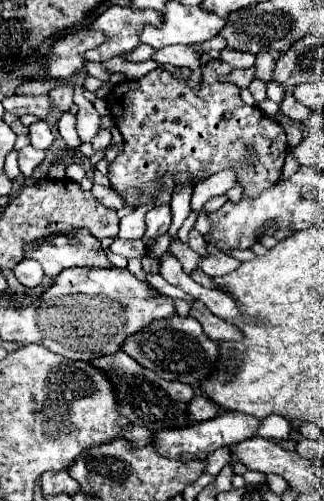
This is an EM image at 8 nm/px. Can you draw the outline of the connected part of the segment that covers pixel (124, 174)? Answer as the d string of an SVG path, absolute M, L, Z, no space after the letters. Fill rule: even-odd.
M220 61L208 63L204 69L204 81L198 91L190 91L186 81L176 81L168 71L156 69L148 75L132 81L122 81L114 85L106 103L110 113L116 121L124 137L124 149L120 155L108 165L110 167L110 183L116 193L120 193L132 207L140 207L156 200L156 179L162 179L166 173L174 177L174 181L184 181L188 177L198 177L198 181L218 173L220 169L228 169L228 165L236 165L236 161L246 161L248 153L256 155L256 161L248 169L240 169L240 181L244 185L244 198L257 197L264 189L272 187L278 177L282 175L284 159L286 159L286 133L284 129L264 115L258 107L246 105L240 99L240 91L234 83L222 81L228 75L228 67ZM136 189L143 189L144 193L138 195Z

